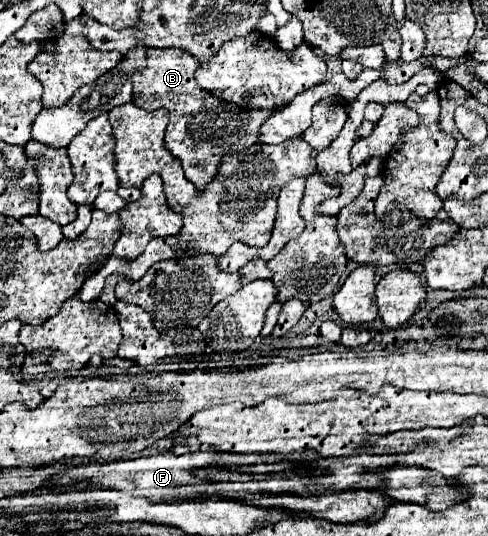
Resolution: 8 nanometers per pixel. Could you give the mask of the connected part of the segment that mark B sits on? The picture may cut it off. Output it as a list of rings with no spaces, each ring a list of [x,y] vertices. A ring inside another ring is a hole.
[[[147,49],[147,65],[133,73],[133,103],[141,109],[155,111],[167,109],[171,119],[165,133],[167,149],[181,159],[185,177],[203,191],[211,179],[215,179],[217,169],[225,155],[239,153],[259,143],[261,125],[273,115],[273,109],[235,109],[233,103],[221,101],[209,91],[201,89],[193,77],[199,61],[181,49]]]

